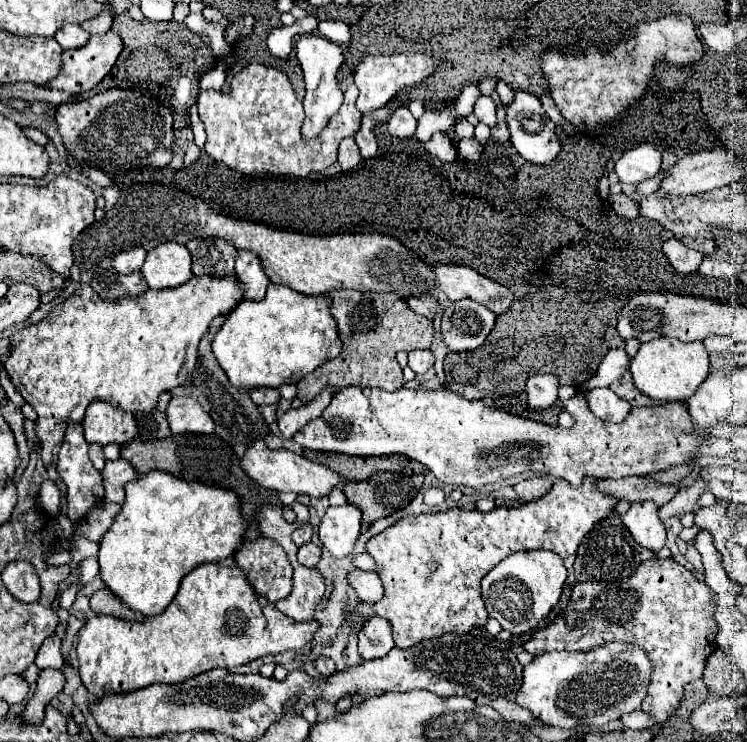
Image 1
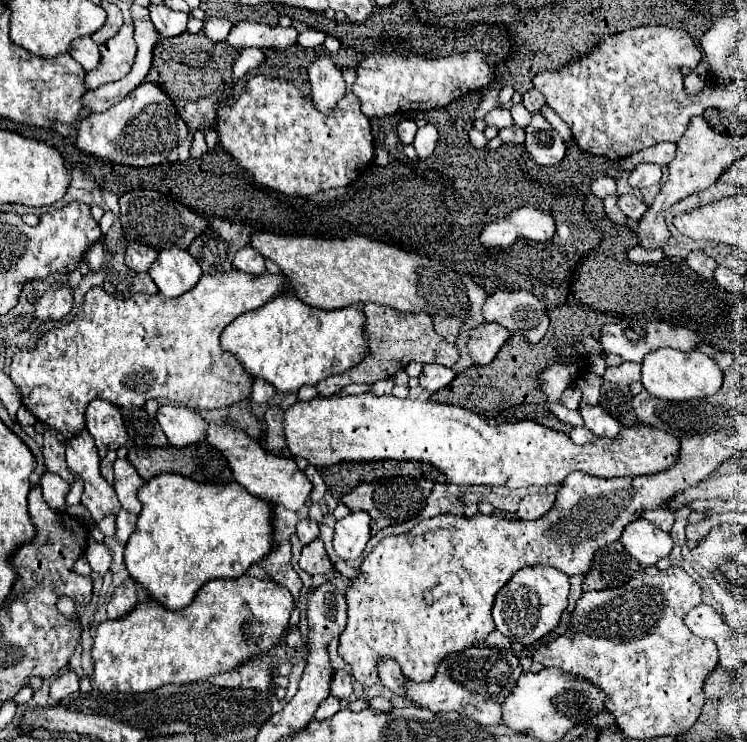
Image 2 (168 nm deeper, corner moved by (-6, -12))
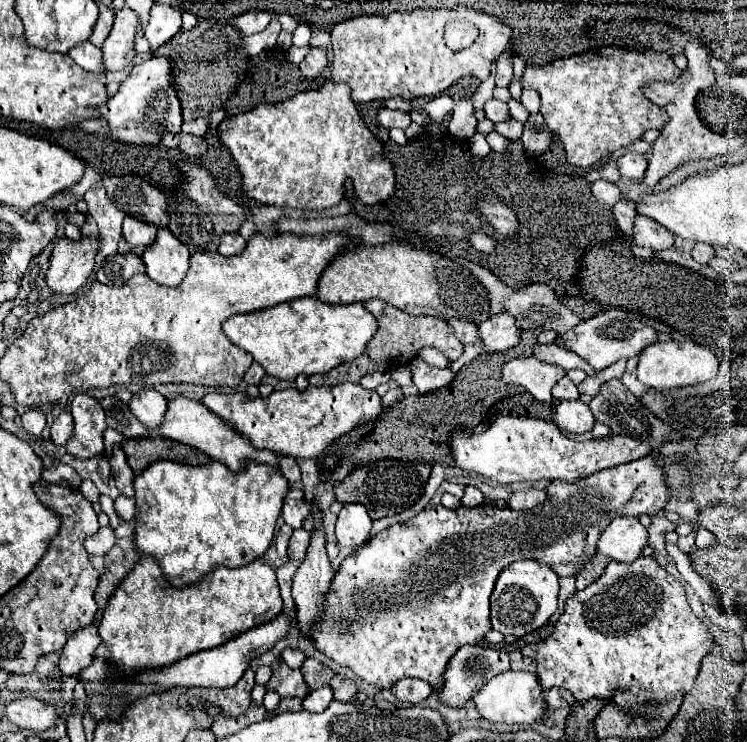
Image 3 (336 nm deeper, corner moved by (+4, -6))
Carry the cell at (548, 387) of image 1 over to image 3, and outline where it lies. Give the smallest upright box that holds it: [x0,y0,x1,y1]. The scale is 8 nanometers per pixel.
[552,376,580,400]

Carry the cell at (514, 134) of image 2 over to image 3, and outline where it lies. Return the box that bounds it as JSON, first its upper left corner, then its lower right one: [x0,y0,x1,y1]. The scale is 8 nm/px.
[494,118,522,140]

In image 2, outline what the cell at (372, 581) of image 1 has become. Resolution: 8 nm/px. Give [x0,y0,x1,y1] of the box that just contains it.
[300,538,334,574]

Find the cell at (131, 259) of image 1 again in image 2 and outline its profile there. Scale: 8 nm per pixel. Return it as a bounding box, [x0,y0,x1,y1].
[126,244,158,272]

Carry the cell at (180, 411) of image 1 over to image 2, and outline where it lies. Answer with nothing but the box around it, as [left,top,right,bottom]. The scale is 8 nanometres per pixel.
[156,404,206,446]

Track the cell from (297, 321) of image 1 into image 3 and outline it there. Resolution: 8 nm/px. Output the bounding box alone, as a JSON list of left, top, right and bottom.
[222,296,378,382]

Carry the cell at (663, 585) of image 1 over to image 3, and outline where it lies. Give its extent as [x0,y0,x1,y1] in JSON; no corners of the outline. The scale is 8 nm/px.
[522,556,714,714]

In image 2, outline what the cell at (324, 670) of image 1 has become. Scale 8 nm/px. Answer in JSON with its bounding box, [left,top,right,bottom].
[332,670,354,698]

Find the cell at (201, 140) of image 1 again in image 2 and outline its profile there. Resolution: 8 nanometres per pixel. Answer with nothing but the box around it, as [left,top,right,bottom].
[76,82,190,166]

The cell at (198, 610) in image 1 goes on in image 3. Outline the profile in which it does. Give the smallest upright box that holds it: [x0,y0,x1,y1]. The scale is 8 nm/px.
[94,558,283,678]

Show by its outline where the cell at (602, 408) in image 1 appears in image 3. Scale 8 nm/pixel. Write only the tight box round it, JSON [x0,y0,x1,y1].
[554,400,596,434]

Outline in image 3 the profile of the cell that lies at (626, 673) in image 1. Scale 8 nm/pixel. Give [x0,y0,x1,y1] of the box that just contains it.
[474,670,546,726]

